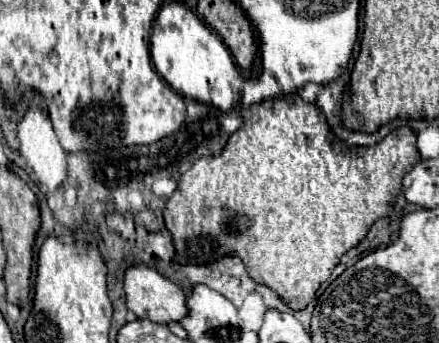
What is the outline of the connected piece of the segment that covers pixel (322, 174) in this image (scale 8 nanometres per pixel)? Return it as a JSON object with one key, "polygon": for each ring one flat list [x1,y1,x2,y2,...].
{"polygon":[[297,92,291,96,279,96,279,98,269,98,261,104,255,104,251,108,245,108,241,110,241,116,243,116,243,126,229,138,229,142,225,144,223,152,219,156,201,156,181,178,179,178,179,184,177,184,177,190,171,194,171,198,167,200,167,206,165,206,165,224,169,228,169,232,173,234,173,242,175,242,175,262,179,264,205,264,205,262,213,262,217,260,219,256,231,252,231,254,237,254,251,278,255,282,261,282,261,284,267,284,271,286,285,302,291,302,291,300,297,300,297,310,303,310,313,298,315,298,315,292,319,290,321,282,325,282,333,268,339,264,339,258,353,246,357,246,369,232,371,224,379,218,385,218,389,216,389,212,393,210,395,206,395,198,401,194,401,180,403,176,419,162,419,150,417,150,417,144,415,144,415,132,409,128,409,126,401,126,401,128,395,128,393,132,389,132,381,142,377,142,374,146,358,146,358,155,351,152,336,151,333,146,334,141,339,140,331,132,323,112,317,108,317,104,311,104,311,102,305,102,301,96,297,96]]}

